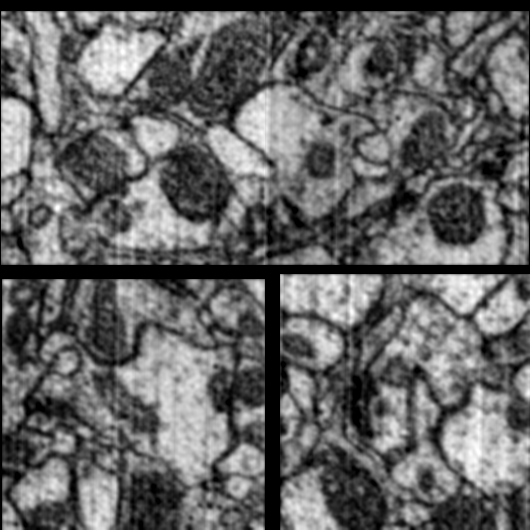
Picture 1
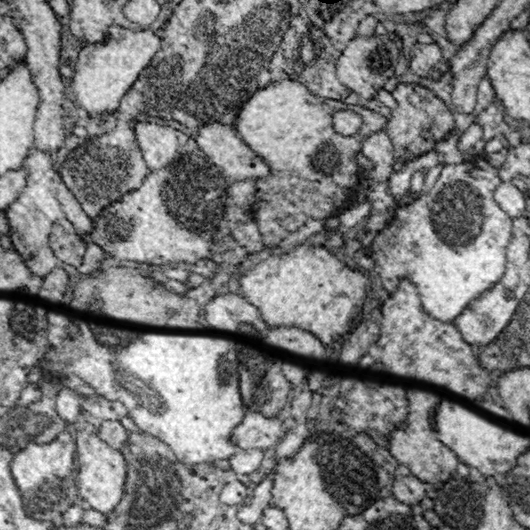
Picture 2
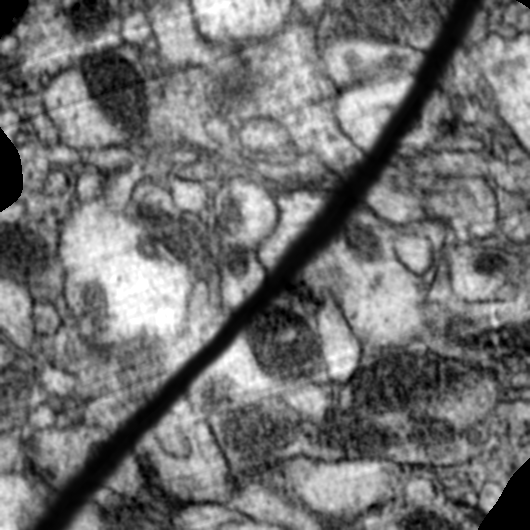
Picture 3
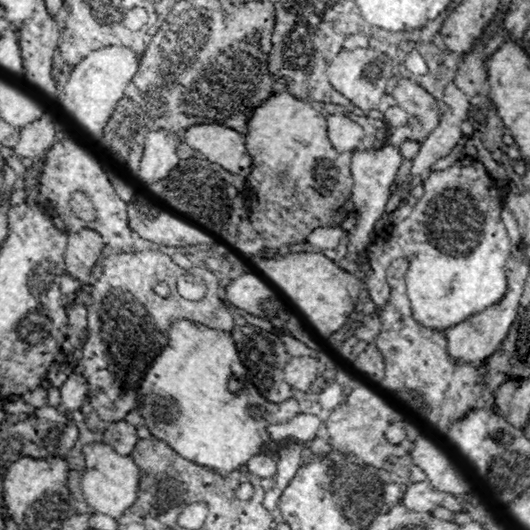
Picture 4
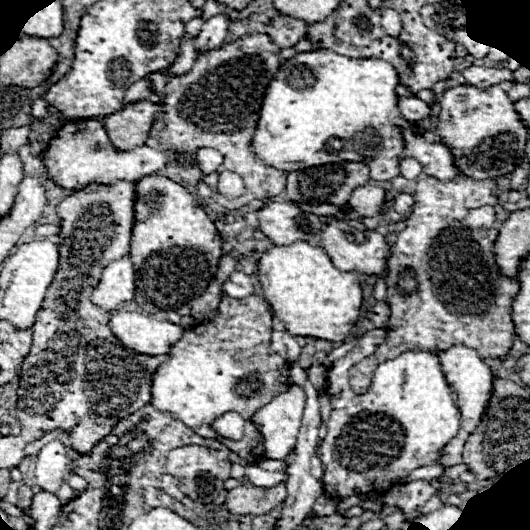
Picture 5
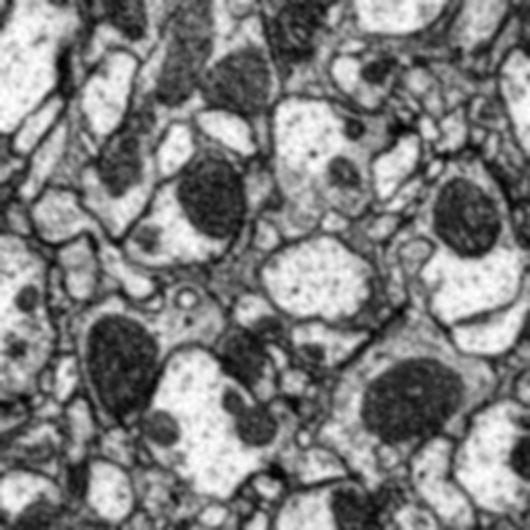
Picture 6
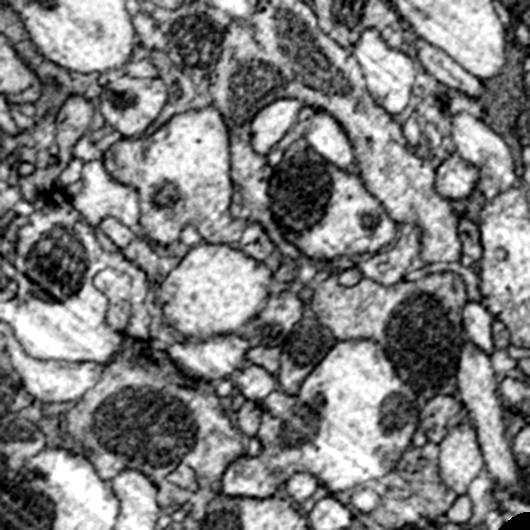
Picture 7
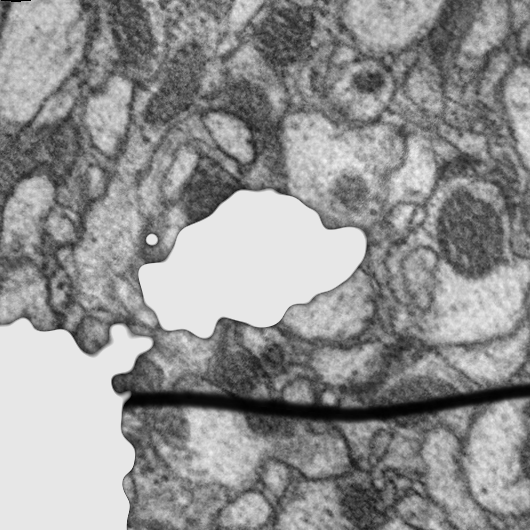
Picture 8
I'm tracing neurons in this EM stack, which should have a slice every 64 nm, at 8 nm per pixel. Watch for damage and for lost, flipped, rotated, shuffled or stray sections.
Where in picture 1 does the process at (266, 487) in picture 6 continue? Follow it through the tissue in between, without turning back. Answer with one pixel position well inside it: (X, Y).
(238, 488)

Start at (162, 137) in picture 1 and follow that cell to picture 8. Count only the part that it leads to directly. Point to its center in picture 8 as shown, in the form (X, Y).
(187, 161)

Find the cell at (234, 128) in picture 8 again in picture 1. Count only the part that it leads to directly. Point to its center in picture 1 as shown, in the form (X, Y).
(238, 160)

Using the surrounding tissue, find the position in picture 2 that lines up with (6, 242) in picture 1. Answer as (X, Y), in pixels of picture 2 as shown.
(1, 248)

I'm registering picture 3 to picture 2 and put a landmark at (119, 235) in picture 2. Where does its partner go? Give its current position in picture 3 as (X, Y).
(212, 395)

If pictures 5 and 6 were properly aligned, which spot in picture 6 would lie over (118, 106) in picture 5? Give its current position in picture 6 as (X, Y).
(49, 274)

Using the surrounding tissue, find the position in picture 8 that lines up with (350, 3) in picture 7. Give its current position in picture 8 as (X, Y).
(129, 32)

